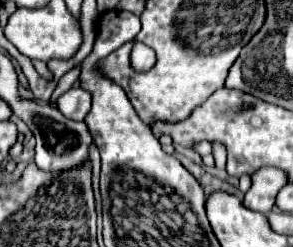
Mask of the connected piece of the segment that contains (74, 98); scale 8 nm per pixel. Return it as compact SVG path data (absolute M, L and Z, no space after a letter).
M71 87L67 93L59 97L59 111L73 119L73 121L83 121L85 115L91 109L91 93L87 89L75 89Z

